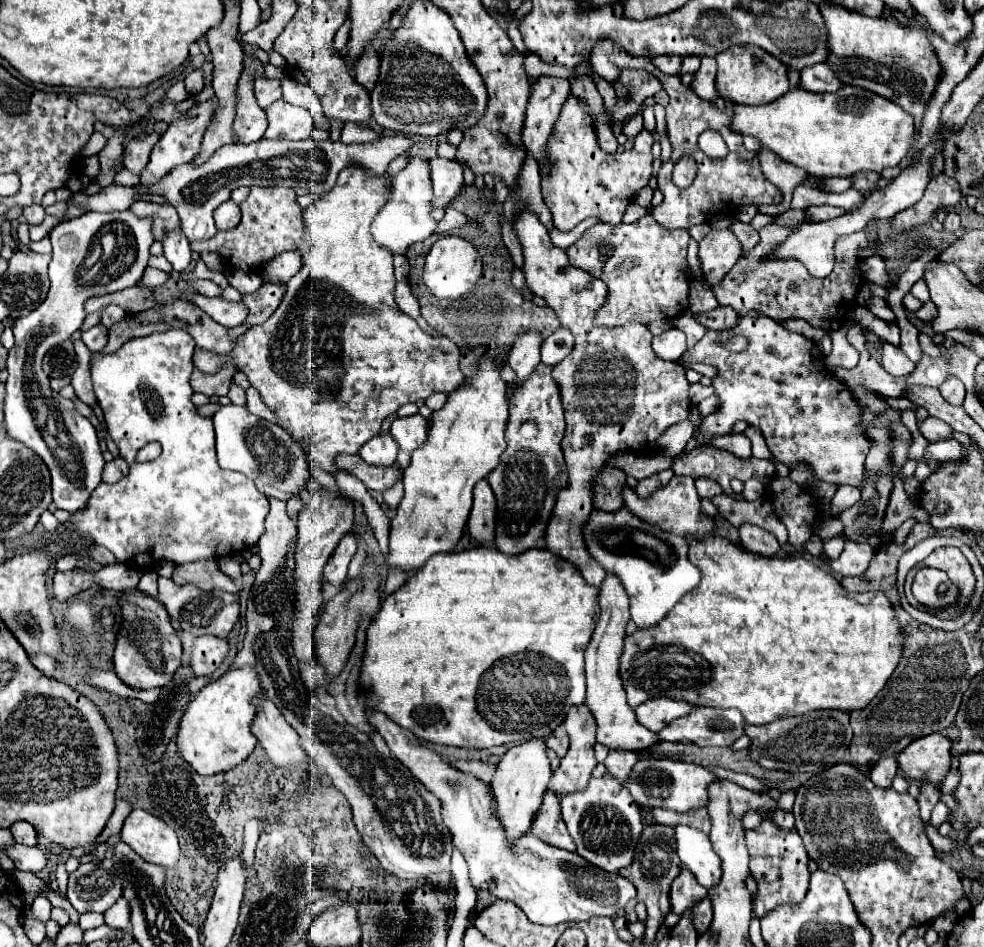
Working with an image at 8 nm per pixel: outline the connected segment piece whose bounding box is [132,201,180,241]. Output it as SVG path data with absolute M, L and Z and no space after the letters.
M136 201L132 205L132 211L140 217L150 215L154 219L154 239L156 241L162 241L166 231L176 229L180 225L180 219L172 205L160 205L160 203L152 203L152 201Z

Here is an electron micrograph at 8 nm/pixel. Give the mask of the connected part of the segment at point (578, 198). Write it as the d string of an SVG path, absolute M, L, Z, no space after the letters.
M570 95L568 101L564 101L564 107L556 119L556 129L552 129L552 139L548 143L548 159L552 159L552 167L548 171L542 171L542 197L546 207L552 213L554 227L558 231L568 232L574 223L584 221L586 217L600 217L604 223L620 223L622 215L628 207L628 203L636 197L636 193L648 185L648 179L652 175L652 143L654 137L650 131L642 129L636 139L634 147L624 153L606 153L600 149L596 141L596 131L592 123L592 109L578 97Z

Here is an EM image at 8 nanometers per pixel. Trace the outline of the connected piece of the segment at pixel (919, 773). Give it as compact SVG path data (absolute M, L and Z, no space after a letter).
M942 733L924 735L912 741L904 751L898 755L898 765L906 779L910 781L928 781L938 785L944 781L950 769L952 757L952 743Z

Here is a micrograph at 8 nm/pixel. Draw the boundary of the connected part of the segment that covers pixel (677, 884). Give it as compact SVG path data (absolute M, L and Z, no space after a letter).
M684 869L670 887L670 907L674 913L680 915L680 911L686 911L686 907L690 907L694 901L700 901L708 891L704 887L700 887L700 883L696 883L696 877Z

